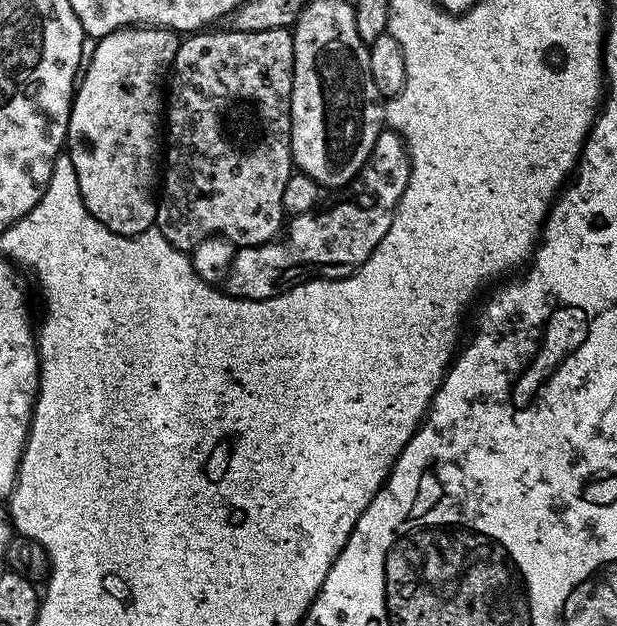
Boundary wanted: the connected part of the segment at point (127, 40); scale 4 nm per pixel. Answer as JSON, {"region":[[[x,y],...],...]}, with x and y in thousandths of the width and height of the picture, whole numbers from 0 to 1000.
{"region":[[[199,43],[156,64],[152,91],[146,91],[146,97],[135,109],[126,126],[123,150],[117,161],[113,193],[110,195],[107,246],[113,251],[113,257],[120,257],[120,276],[126,276],[126,302],[133,308],[133,321],[139,327],[139,334],[146,334],[146,340],[152,347],[159,347],[159,353],[165,353],[165,359],[172,359],[172,366],[178,366],[193,375],[220,377],[232,369],[248,367],[253,353],[256,318],[250,307],[254,304],[256,281],[263,273],[261,262],[256,264],[253,259],[258,254],[261,259],[263,254],[263,179],[269,171],[269,128],[274,125],[279,99],[285,96],[293,67],[293,58],[271,43]]]}

